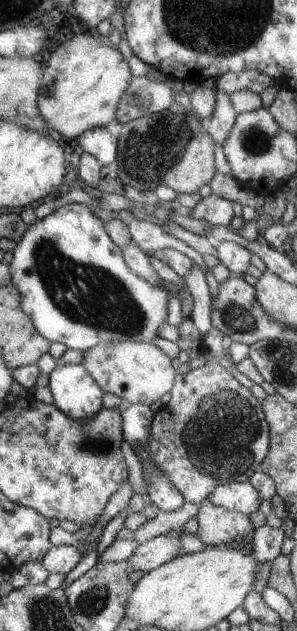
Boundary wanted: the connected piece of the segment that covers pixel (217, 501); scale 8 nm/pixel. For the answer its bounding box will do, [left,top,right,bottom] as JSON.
[207,482,261,515]

